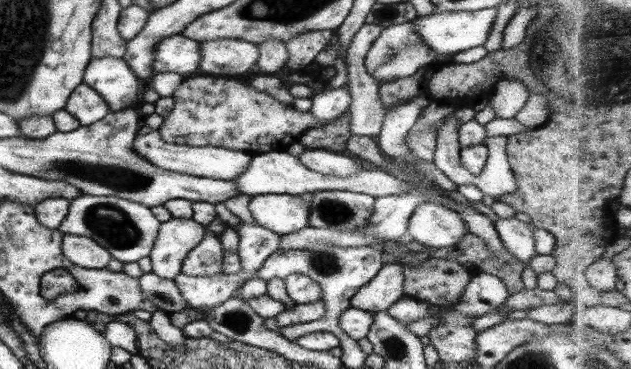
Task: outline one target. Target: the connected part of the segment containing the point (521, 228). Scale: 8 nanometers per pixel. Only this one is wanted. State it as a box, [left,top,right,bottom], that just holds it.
[494,217,537,262]

